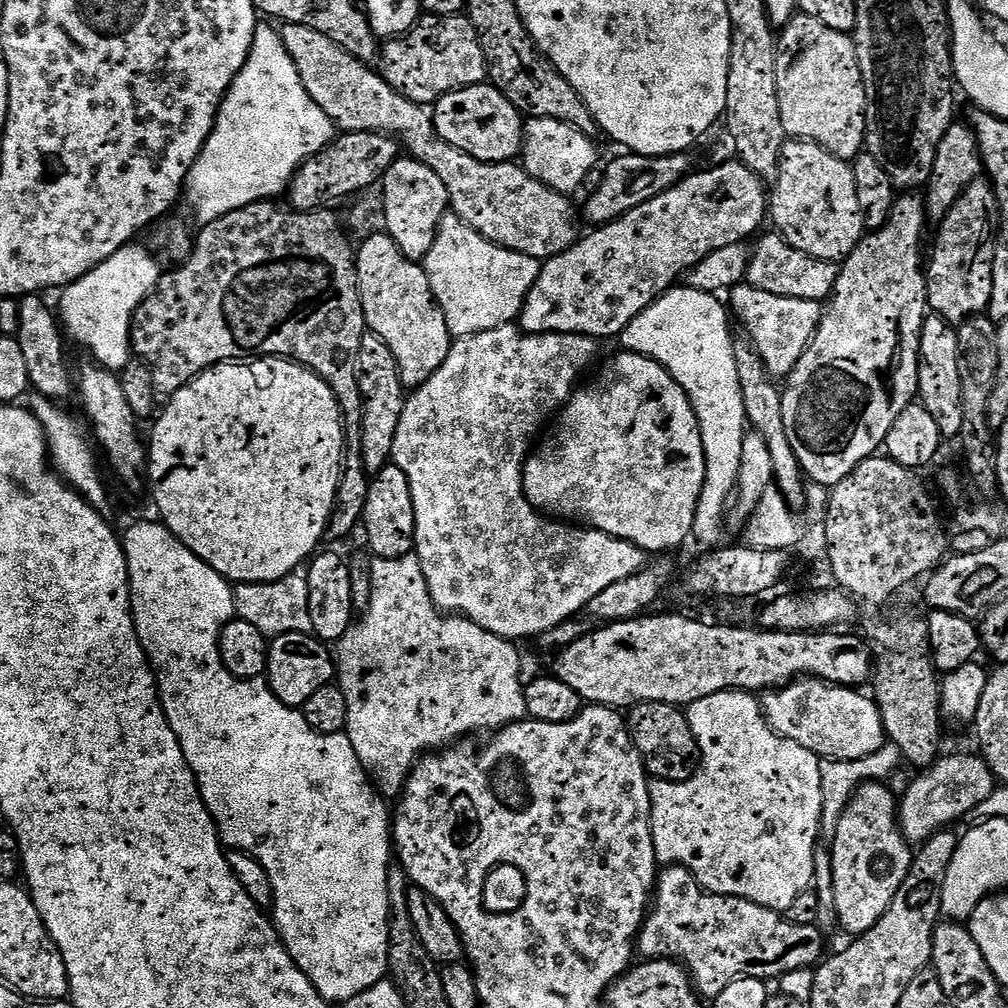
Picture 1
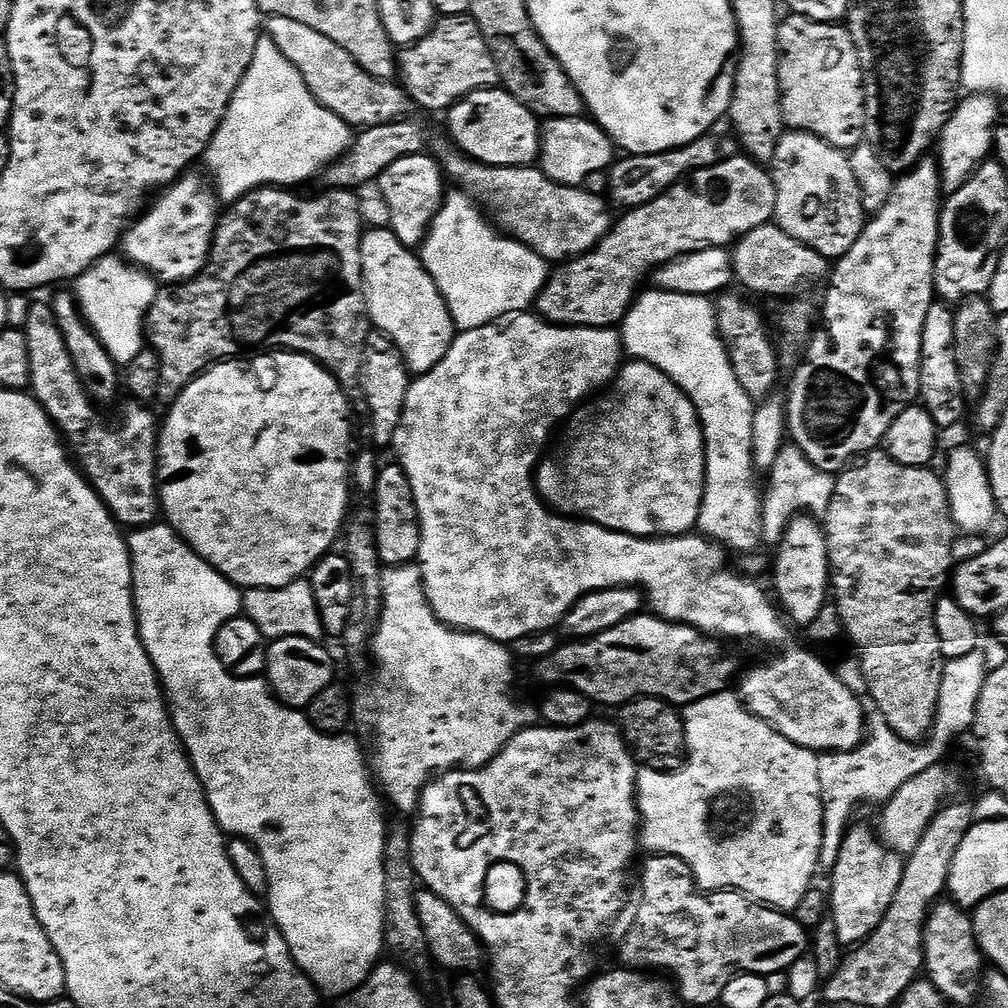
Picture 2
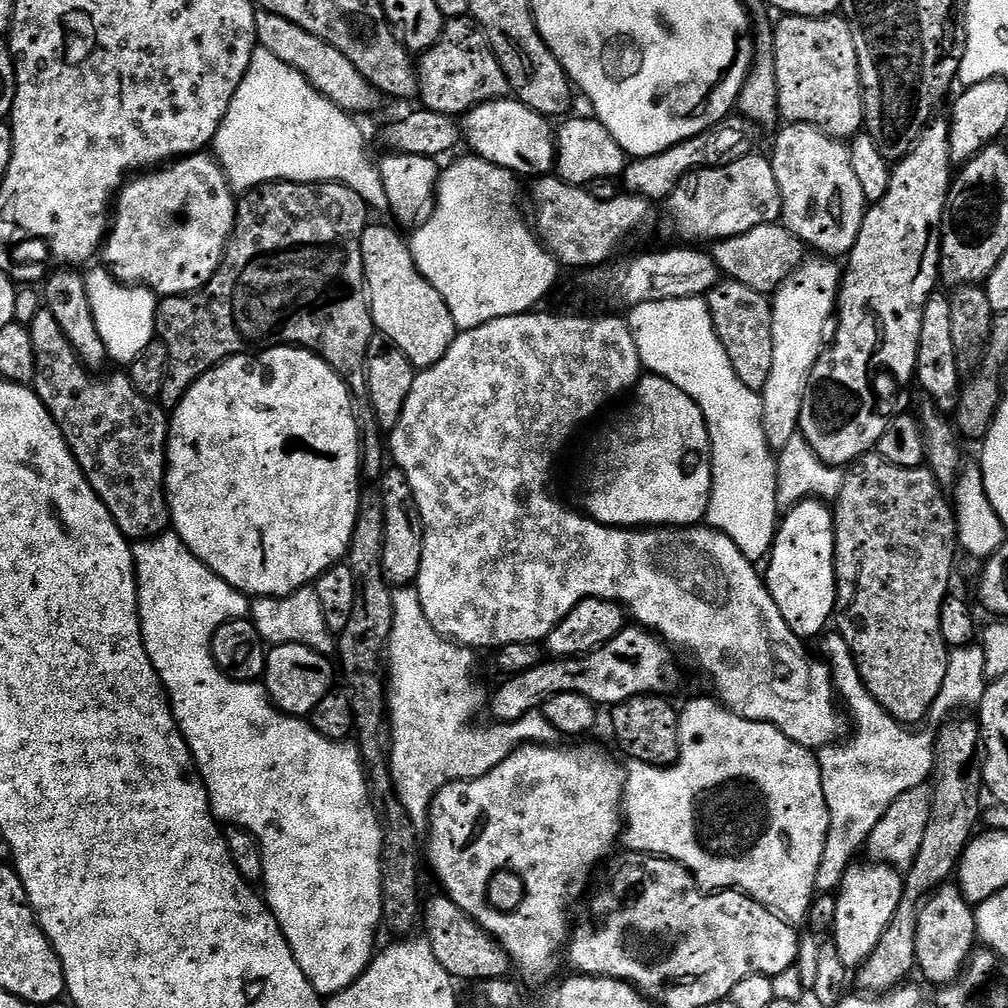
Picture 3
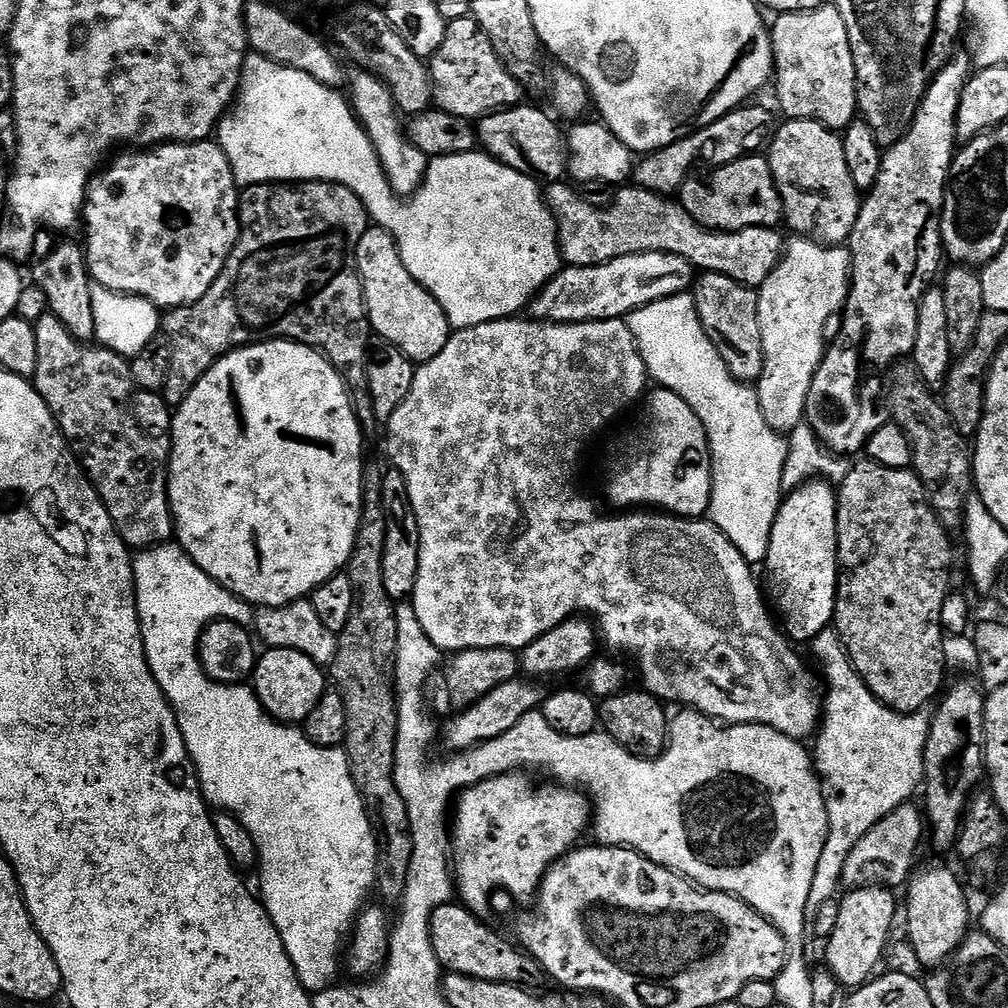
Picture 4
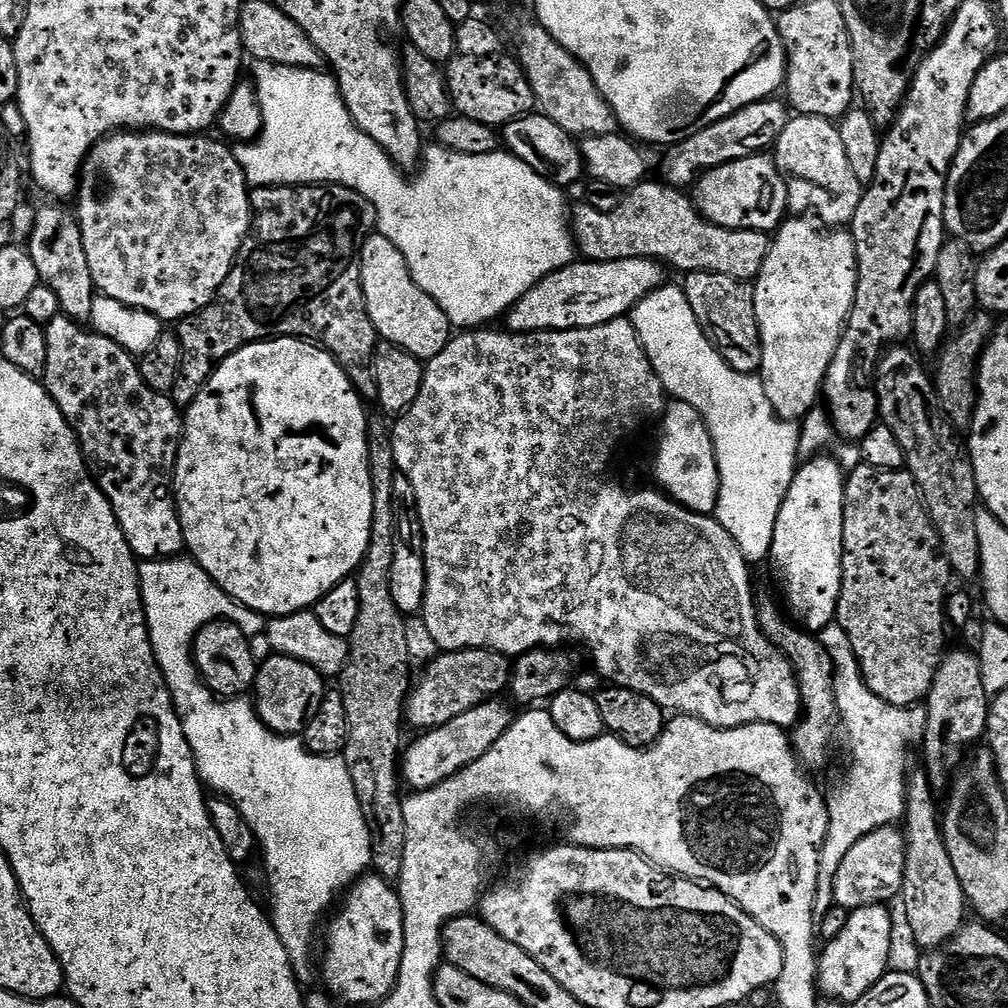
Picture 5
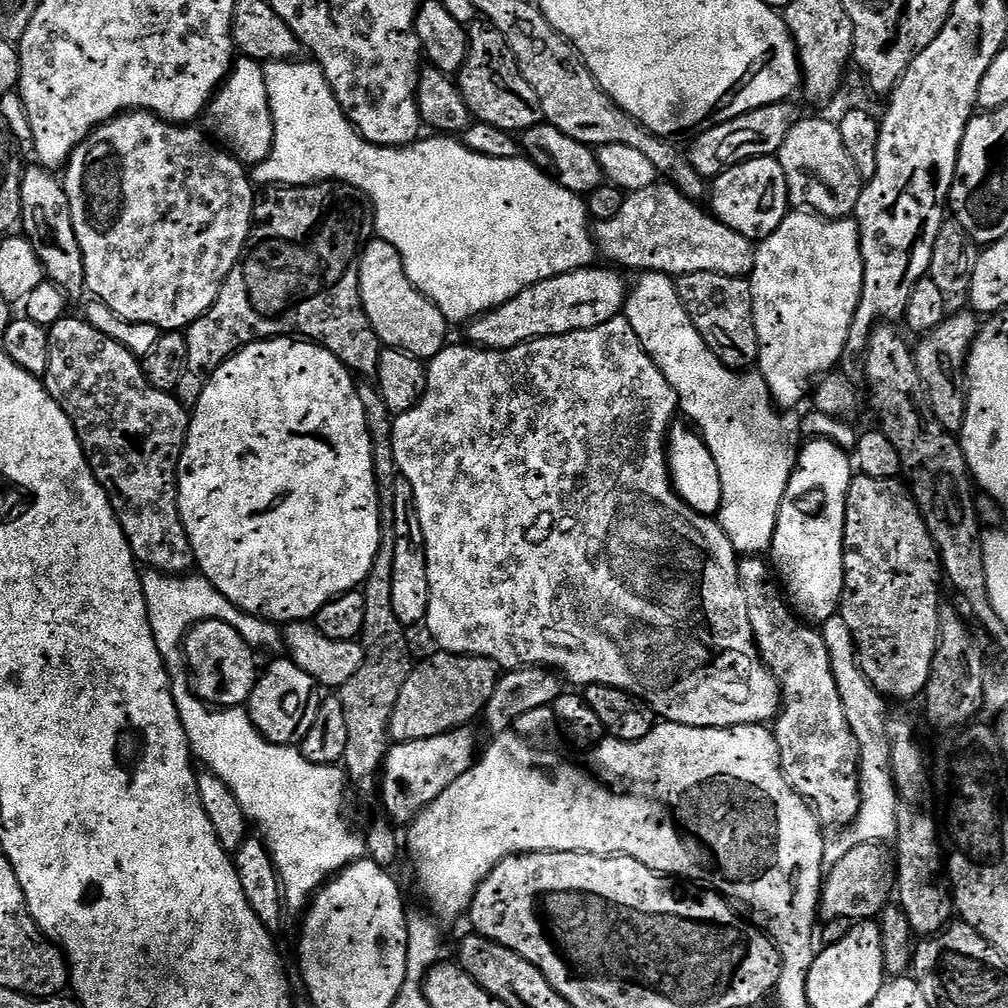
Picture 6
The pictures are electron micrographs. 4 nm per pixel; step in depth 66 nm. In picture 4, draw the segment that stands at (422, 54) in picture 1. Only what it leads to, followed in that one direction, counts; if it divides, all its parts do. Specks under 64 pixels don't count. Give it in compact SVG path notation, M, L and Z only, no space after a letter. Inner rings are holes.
M471 16L449 23L446 38L436 55L431 57L430 67L435 107L458 118L476 122L501 110L517 107L523 101L520 99L526 96L525 89L498 58L482 26Z

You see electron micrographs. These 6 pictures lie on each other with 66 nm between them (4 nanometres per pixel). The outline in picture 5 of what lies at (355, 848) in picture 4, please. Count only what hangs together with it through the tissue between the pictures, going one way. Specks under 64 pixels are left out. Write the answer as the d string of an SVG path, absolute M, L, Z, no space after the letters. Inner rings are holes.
M191 558L145 560L139 565L139 570L140 597L144 603L144 617L148 623L150 646L154 650L154 658L158 662L162 678L172 695L172 704L176 708L176 713L180 715L182 730L186 734L186 742L190 742L190 750L196 759L196 773L198 773L201 781L213 793L223 796L225 800L229 800L231 804L238 806L242 818L246 818L250 830L254 830L256 843L262 849L262 856L264 852L264 868L268 871L268 888L272 891L272 908L270 907L272 925L278 934L278 938L282 938L282 946L286 946L286 954L288 955L289 962L292 964L292 969L297 980L300 981L301 985L308 986L308 983L312 980L312 927L319 922L320 915L328 907L331 909L337 903L338 897L349 885L359 880L361 876L365 875L372 868L372 832L368 829L368 823L362 814L362 806L356 797L354 782L350 778L350 770L346 766L344 759L339 755L319 756L309 752L308 747L306 747L300 736L280 736L274 730L270 730L260 721L260 715L256 712L256 705L251 699L221 698L215 692L211 692L208 689L208 685L200 679L200 671L196 669L196 662L192 659L192 645L196 643L196 635L200 633L201 628L206 627L207 624L212 623L214 620L231 620L233 624L237 624L245 630L253 630L252 628L263 629L266 624L265 617L228 597L210 578L210 574L206 574L206 570L202 570L202 566L198 566L195 560Z

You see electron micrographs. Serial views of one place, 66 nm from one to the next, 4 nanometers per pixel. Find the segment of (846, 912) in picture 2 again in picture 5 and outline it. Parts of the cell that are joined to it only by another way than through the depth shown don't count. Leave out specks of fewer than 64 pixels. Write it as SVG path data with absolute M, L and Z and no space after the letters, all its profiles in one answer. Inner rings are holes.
M878 903L851 909L842 934L823 945L818 956L818 988L825 997L841 1002L854 1002L862 998L862 994L872 989L885 972L889 971L888 959L892 956L892 916L884 908L887 907L883 903Z

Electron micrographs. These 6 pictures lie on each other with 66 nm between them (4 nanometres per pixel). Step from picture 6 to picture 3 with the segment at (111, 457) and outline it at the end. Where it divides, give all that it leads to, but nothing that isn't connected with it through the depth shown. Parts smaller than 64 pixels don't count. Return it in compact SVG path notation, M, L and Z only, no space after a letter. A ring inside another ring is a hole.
M42 310L38 314L34 314L34 322L30 322L26 327L30 334L30 338L34 338L34 366L36 367L36 373L34 374L35 394L42 402L42 406L46 406L46 410L54 418L54 422L57 426L62 430L64 440L68 443L68 448L74 454L74 458L78 462L82 474L86 474L86 478L90 482L94 494L98 494L98 498L106 506L106 510L110 510L110 514L114 518L118 530L122 530L122 534L127 536L129 541L139 542L141 540L153 540L156 536L164 535L170 528L168 498L164 491L164 474L166 471L166 457L168 455L169 413L161 408L155 399L138 394L138 390L134 390L134 386L126 374L112 376L109 380L96 381L95 378L92 377L95 375L93 375L89 369L85 368L84 363L74 354L70 342L66 342L66 334L62 334L62 326L58 326L54 314Z

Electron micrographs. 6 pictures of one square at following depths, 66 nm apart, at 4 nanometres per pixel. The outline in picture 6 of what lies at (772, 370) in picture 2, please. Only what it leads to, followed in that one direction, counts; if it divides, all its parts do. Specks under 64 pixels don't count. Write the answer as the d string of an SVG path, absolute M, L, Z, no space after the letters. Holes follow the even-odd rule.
M695 272L676 280L678 298L694 322L698 334L727 368L748 370L760 359L758 330L754 326L752 286L745 277Z

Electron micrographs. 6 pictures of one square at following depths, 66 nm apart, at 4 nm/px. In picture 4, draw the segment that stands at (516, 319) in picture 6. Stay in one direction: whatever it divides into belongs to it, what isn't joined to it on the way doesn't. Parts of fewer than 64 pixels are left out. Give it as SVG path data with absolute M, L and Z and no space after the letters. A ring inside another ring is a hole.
M643 252L614 258L605 264L585 268L565 267L532 301L533 317L550 324L581 324L595 320L619 320L634 310L650 306L662 298L688 292L694 284L694 269L686 258L665 252Z

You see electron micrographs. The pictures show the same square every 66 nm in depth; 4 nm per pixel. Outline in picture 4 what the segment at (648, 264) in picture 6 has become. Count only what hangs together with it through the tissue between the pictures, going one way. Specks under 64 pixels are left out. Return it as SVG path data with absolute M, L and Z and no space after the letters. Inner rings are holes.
M564 182L549 183L546 188L546 199L548 207L556 215L556 233L560 236L563 263L573 268L605 264L614 258L630 254L665 252L678 254L678 258L686 258L686 262L690 262L693 269L726 274L750 288L759 289L784 254L786 240L785 237L779 236L776 228L743 228L737 232L714 232L711 228L700 227L696 219L680 205L679 199L660 196L656 192L635 186L621 187L616 194L616 203L610 207L595 208L580 197L575 187L567 188L566 185Z

